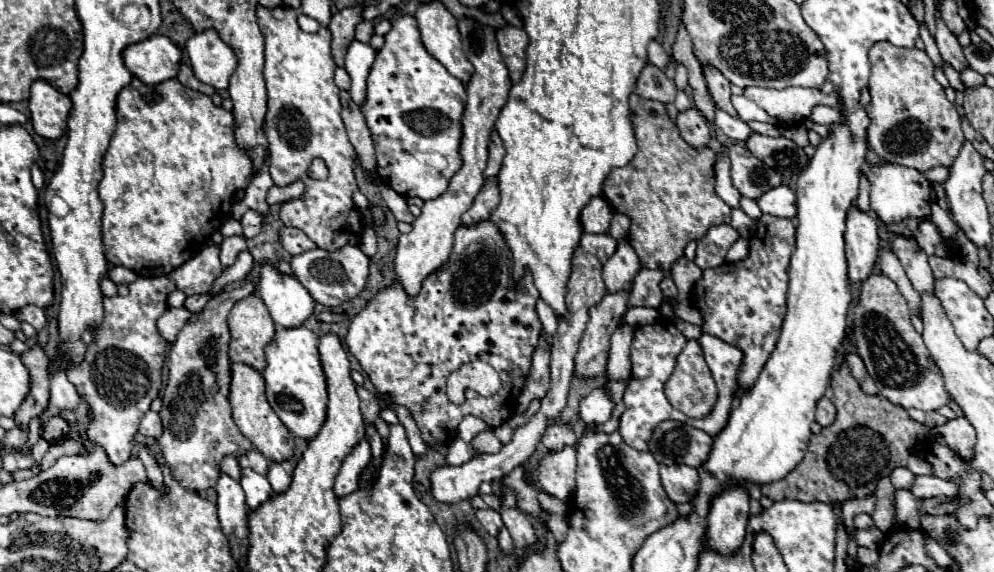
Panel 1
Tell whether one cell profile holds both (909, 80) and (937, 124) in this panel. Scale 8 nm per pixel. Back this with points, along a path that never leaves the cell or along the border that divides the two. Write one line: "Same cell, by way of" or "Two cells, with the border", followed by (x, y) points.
Same cell, by way of (933, 104)

